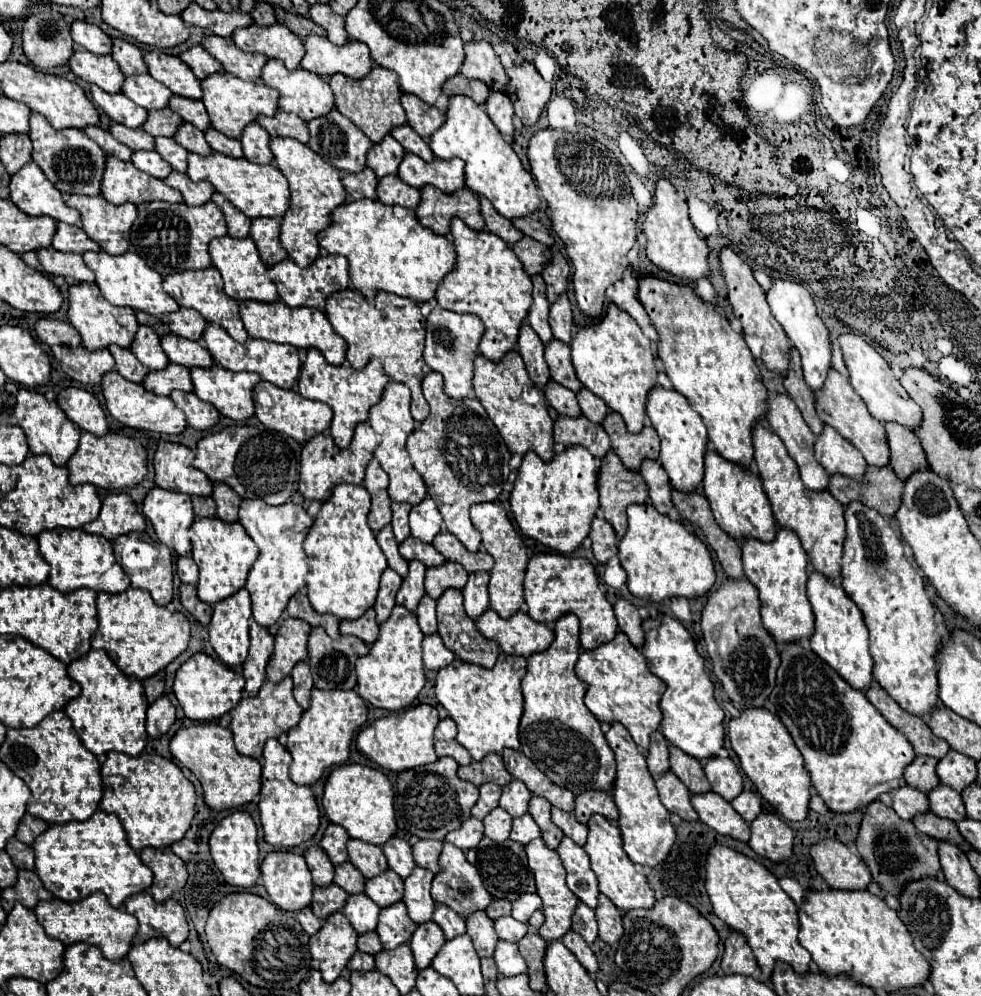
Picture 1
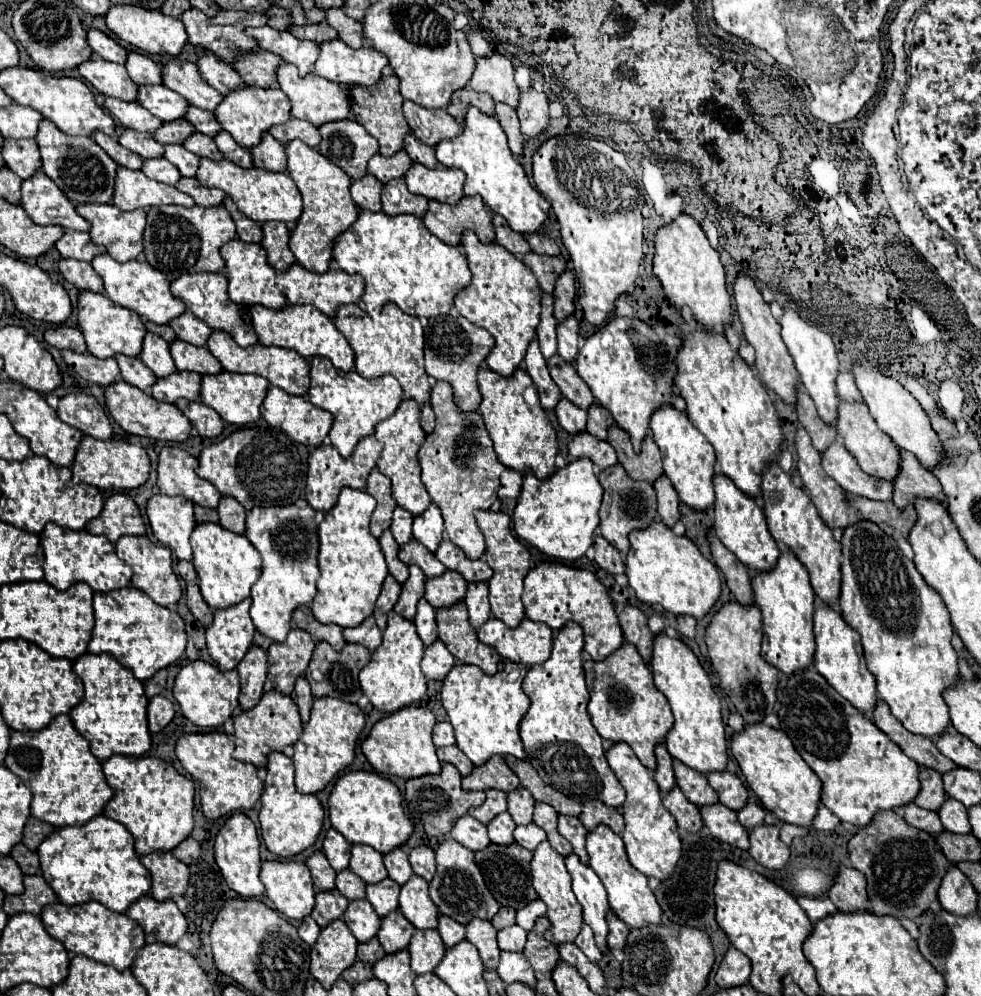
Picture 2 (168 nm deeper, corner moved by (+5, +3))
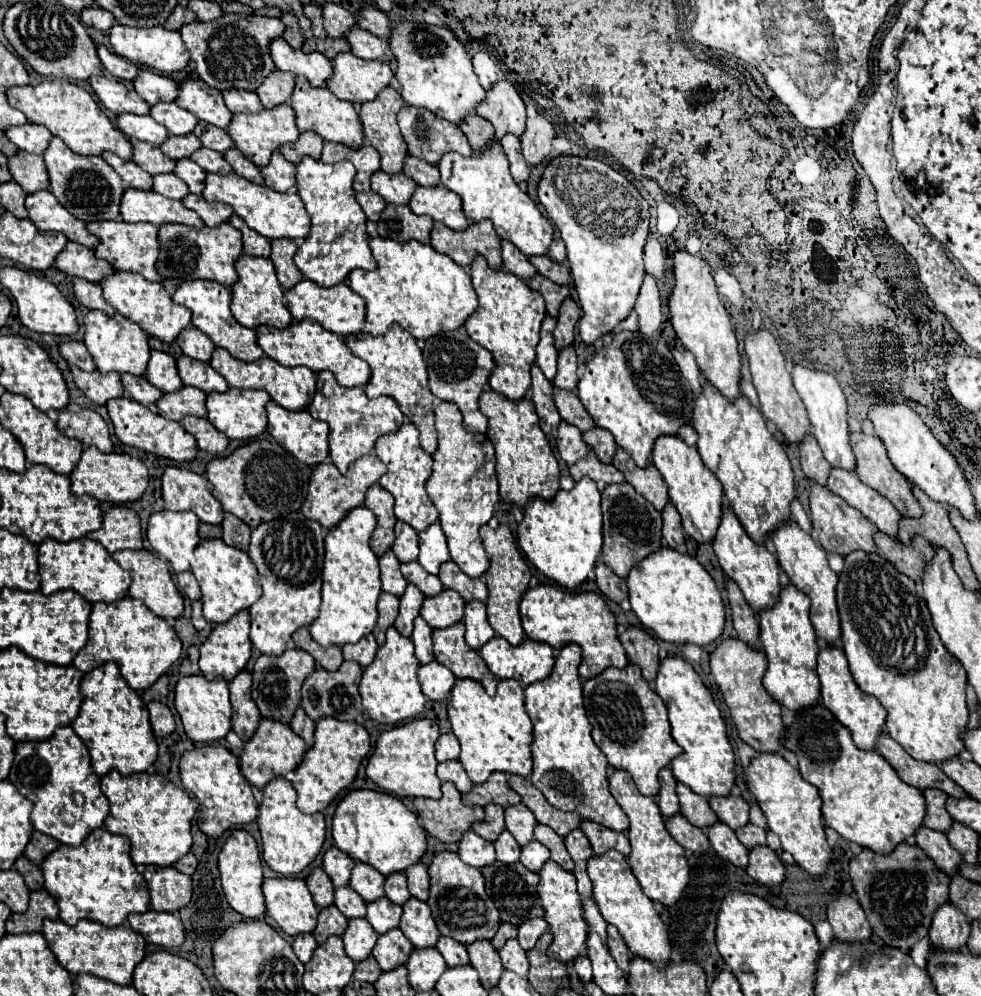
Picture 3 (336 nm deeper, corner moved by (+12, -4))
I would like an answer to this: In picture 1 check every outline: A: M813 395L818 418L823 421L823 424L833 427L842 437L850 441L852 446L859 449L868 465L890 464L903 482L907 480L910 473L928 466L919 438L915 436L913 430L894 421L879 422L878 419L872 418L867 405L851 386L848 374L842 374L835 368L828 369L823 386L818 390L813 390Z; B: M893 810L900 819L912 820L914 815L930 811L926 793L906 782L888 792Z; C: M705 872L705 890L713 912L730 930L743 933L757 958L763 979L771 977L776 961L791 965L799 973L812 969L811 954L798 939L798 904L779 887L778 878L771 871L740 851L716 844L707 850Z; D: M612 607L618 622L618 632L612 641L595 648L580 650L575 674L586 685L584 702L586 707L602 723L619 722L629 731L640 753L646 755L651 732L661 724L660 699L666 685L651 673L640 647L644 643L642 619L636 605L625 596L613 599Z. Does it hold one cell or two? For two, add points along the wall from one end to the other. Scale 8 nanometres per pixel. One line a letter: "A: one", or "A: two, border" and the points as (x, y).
A: two, border (882, 422), (886, 443), (890, 463)
B: one
C: one
D: two, border (619, 631), (623, 632), (628, 640), (639, 648)

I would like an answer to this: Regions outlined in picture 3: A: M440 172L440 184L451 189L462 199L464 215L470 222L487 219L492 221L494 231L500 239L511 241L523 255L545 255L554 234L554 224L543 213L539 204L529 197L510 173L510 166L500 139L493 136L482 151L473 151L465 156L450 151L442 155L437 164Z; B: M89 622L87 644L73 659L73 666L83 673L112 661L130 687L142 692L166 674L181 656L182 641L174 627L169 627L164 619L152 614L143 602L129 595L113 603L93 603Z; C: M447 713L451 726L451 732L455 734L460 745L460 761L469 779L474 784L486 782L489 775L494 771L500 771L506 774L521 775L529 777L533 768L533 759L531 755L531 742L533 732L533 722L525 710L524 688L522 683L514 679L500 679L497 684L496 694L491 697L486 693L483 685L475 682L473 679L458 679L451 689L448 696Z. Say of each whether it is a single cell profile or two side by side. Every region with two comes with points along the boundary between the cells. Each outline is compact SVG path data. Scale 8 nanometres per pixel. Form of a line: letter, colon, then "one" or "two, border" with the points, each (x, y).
A: one
B: one
C: one

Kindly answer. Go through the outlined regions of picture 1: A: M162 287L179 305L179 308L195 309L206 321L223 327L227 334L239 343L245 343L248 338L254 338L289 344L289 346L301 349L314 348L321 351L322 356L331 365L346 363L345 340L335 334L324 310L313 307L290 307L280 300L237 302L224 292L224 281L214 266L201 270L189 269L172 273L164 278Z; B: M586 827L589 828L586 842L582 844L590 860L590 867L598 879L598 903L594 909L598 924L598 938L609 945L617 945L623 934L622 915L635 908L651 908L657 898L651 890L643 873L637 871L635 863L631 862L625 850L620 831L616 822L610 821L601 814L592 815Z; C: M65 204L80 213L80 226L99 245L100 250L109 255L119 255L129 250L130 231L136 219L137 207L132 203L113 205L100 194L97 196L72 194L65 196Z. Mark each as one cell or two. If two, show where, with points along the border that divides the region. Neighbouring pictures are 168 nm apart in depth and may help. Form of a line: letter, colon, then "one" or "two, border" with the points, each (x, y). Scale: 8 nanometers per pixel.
A: two, border (238, 302), (238, 316), (248, 337)
B: two, border (600, 894), (604, 894), (623, 912)
C: one

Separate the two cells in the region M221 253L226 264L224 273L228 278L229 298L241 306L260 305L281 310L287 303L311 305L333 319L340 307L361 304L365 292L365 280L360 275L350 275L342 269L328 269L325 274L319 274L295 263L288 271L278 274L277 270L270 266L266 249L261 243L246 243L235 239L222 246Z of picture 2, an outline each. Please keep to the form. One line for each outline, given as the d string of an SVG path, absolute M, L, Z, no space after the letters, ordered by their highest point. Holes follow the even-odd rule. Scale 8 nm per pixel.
M235 239L222 246L221 253L226 264L224 273L228 278L228 295L232 302L245 307L266 306L272 310L286 307L286 296L277 288L277 270L270 266L266 249L261 243Z
M295 263L288 271L277 275L277 288L292 305L311 305L330 318L337 315L338 309L347 304L361 304L365 292L365 280L360 275L350 275L340 270L328 269L325 274L310 271Z

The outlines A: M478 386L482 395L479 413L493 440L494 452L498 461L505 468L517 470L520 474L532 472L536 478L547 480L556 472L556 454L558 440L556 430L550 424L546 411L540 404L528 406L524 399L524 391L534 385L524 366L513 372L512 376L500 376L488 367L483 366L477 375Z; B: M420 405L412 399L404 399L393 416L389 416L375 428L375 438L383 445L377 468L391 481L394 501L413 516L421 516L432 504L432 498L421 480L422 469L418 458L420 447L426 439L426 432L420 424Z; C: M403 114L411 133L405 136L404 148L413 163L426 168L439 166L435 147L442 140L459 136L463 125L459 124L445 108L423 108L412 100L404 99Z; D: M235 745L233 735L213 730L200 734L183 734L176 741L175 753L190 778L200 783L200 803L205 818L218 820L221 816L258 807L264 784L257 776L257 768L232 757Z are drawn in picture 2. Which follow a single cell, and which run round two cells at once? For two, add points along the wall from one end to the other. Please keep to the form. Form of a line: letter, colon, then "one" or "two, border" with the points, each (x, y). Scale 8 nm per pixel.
A: one
B: one
C: two, border (410, 133), (413, 133), (424, 143), (434, 147)
D: one

